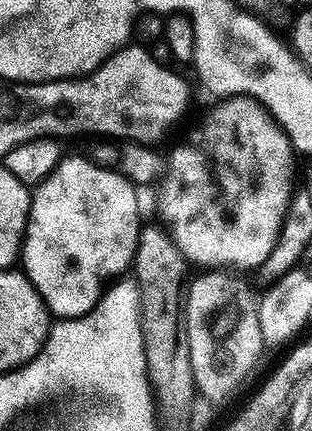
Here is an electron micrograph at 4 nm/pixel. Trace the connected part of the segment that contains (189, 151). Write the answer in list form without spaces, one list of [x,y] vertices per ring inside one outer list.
[[[227,97],[219,100],[198,121],[198,126],[186,137],[183,145],[178,145],[164,161],[164,172],[160,177],[158,189],[158,213],[162,216],[161,224],[166,233],[174,241],[176,248],[183,254],[191,266],[202,265],[206,271],[242,271],[238,269],[257,270],[268,255],[272,255],[272,247],[276,247],[279,235],[282,234],[282,224],[290,211],[290,201],[296,192],[294,186],[294,157],[296,150],[290,141],[290,136],[278,126],[276,119],[265,109],[260,102],[251,97]]]

